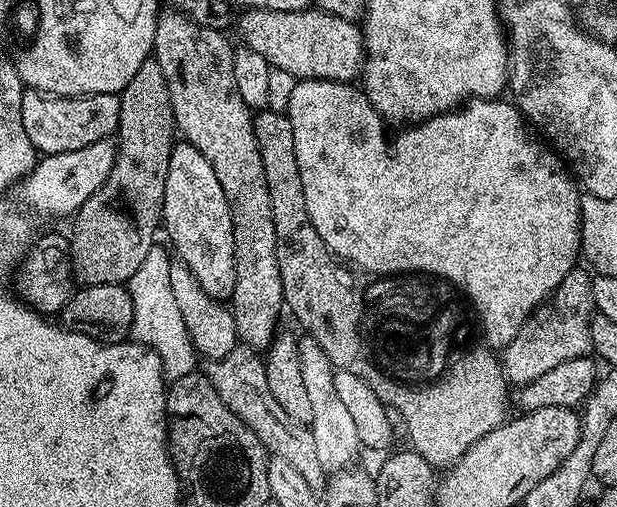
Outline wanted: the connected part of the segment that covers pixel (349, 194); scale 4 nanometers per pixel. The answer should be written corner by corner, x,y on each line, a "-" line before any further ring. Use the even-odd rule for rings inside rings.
322,79
297,81
291,92
287,110
291,129
295,133
295,159
299,161
299,177
303,177
303,201
307,201
307,215
311,217
311,225
315,225
315,233
319,233
326,247
334,253
340,252
341,238
349,234
349,255
362,272
374,275
424,273
452,283
458,292
467,296
479,320
484,342
493,349
503,349
511,341
515,341
515,333
523,329
530,315
552,295
553,290
563,281
563,277
567,277
567,273
571,273
573,268
578,266
579,256
582,254
581,195
574,176
567,170
560,154
534,134
516,105
509,101
504,103
503,100
501,97
470,99
468,103
446,111
443,115
436,115
422,123
398,130
401,132
393,140
385,136
386,120
382,119
381,114
371,105
364,90
353,83
336,83

